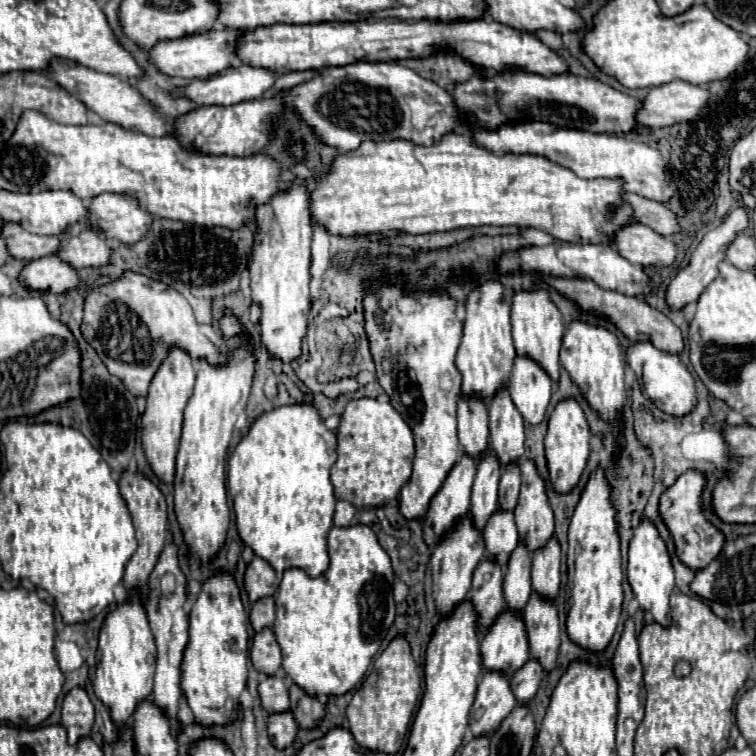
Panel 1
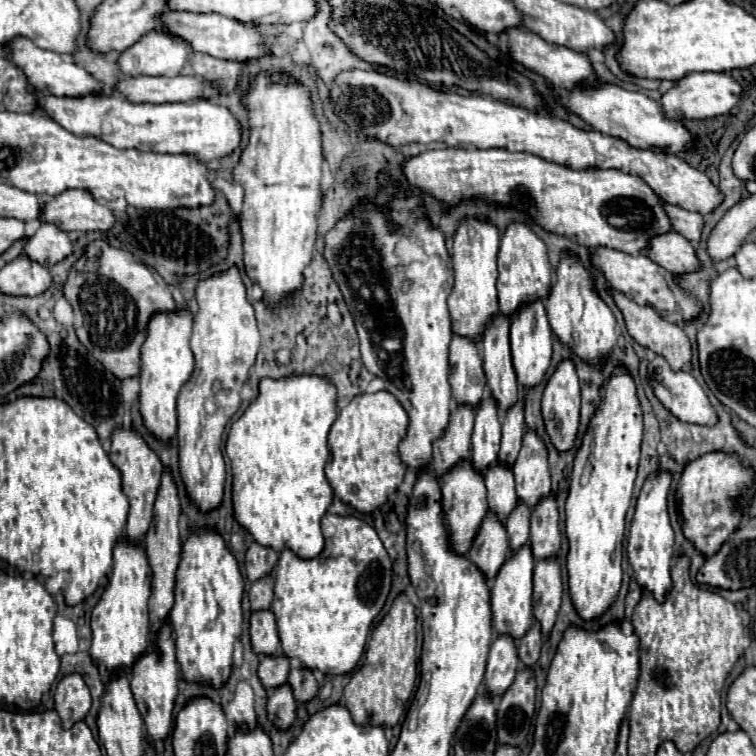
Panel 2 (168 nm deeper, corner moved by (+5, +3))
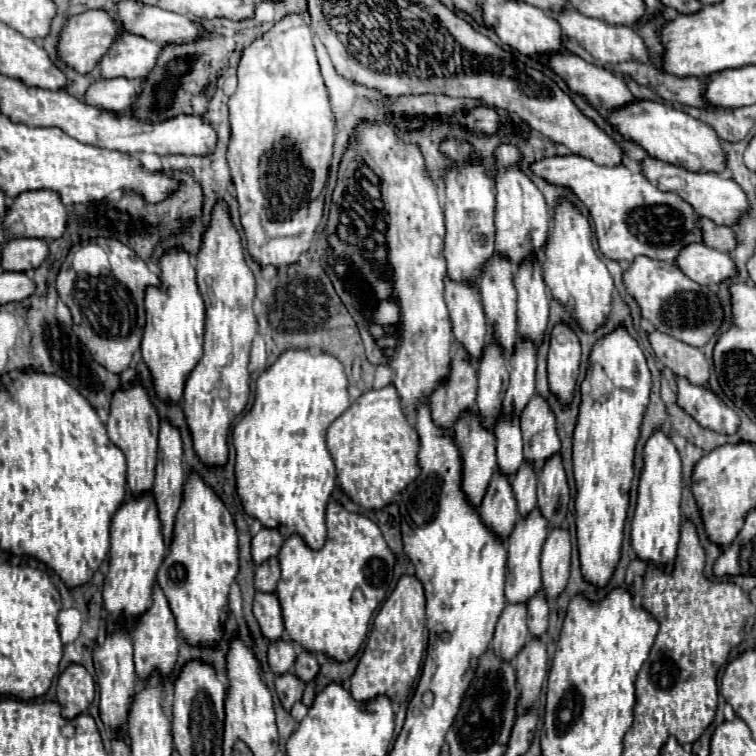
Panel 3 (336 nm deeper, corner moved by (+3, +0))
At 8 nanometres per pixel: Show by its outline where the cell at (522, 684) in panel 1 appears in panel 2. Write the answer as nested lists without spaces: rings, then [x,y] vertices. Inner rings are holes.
[[[533,623],[533,627],[529,629],[529,633],[525,637],[521,637],[517,643],[517,655],[523,663],[523,667],[531,669],[537,659],[539,659],[539,651],[541,651],[541,631],[539,631],[539,625]]]

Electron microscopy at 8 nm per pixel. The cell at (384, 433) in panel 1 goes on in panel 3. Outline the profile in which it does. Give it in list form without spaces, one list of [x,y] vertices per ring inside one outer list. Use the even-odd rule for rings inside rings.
[[[393,384],[379,390],[365,390],[327,430],[327,448],[337,466],[337,480],[345,494],[365,508],[379,510],[387,506],[395,494],[403,492],[421,472],[417,462],[419,452],[419,436],[407,414],[403,412],[401,398]]]

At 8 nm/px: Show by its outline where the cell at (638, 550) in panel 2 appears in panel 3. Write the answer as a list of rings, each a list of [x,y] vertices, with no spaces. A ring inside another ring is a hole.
[[[655,430],[655,436],[649,438],[643,446],[643,470],[639,478],[639,496],[637,496],[635,516],[631,520],[631,544],[635,554],[645,562],[655,562],[657,566],[665,568],[665,572],[671,572],[677,542],[679,542],[679,528],[681,528],[681,458],[671,436],[663,430]]]

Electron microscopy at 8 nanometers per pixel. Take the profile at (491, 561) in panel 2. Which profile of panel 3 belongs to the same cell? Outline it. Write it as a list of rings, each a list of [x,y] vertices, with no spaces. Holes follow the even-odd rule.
[[[499,468],[495,470],[489,488],[479,504],[479,514],[485,520],[485,524],[493,528],[493,532],[501,532],[501,536],[505,538],[513,530],[513,524],[517,524],[519,520],[517,502],[515,502],[509,476],[499,472]]]

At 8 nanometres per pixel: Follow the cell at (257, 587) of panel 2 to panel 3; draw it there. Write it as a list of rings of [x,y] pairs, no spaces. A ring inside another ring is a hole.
[[[269,558],[267,562],[259,564],[257,570],[255,570],[255,588],[261,590],[261,592],[275,592],[279,576],[281,576],[279,560]]]

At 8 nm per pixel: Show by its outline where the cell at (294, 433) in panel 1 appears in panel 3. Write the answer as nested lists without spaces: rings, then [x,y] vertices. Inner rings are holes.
[[[309,348],[285,350],[275,364],[259,374],[255,402],[233,430],[233,444],[237,450],[237,494],[245,512],[261,520],[263,526],[277,528],[285,538],[293,534],[301,536],[311,548],[321,548],[327,538],[325,506],[335,488],[335,464],[327,450],[325,434],[331,422],[351,404],[347,386],[343,364],[333,354]]]

